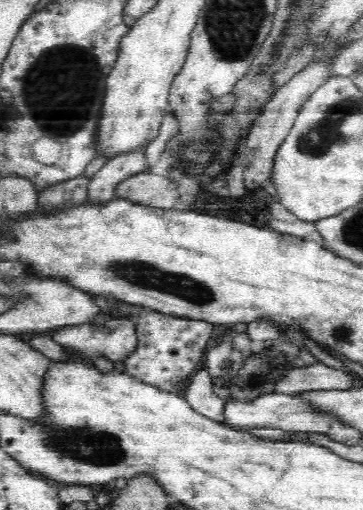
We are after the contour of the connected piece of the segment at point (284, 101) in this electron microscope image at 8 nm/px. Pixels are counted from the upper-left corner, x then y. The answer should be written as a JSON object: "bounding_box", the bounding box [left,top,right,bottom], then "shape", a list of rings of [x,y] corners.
{"bounding_box":[239,60,329,190],"shape":[[[329,60],[308,63],[300,72],[296,73],[278,92],[266,106],[262,108],[262,114],[258,115],[258,120],[250,127],[250,134],[246,137],[246,147],[240,154],[239,160],[244,167],[243,182],[246,190],[262,188],[264,180],[271,178],[274,169],[274,156],[279,148],[279,144],[290,134],[294,126],[295,118],[300,108],[314,91],[324,84],[329,76]]]}

